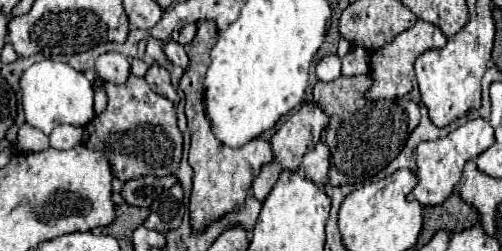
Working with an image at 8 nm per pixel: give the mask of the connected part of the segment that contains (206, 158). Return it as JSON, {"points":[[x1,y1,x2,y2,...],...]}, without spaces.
{"points":[[199,22,197,24,197,36,189,44,189,66,181,78,181,90,185,92,185,116,191,130,191,148,189,148,189,164,193,168,193,194,191,194,191,228,203,230,203,226,209,226,211,222,217,222,223,218,223,214,229,214,231,210,241,210,243,202,247,198,247,192,251,188,253,178,259,174,261,166,273,160,273,152,269,142,255,138,249,144,233,150,225,144,221,144,213,132,211,124,205,116,203,108,203,78,209,66,209,52,217,42,217,26,213,22]]}

